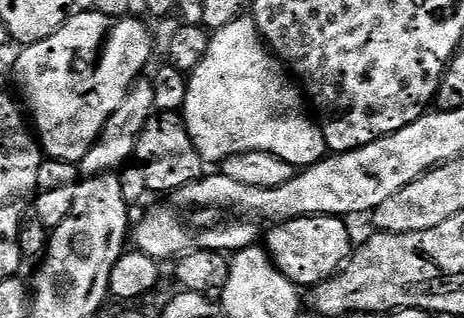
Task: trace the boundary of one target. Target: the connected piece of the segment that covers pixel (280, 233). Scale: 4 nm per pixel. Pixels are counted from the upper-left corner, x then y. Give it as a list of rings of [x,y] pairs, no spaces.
[[[298,217],[292,221],[275,223],[266,230],[265,248],[271,262],[294,285],[310,287],[334,277],[347,264],[352,252],[348,222],[341,217]]]

